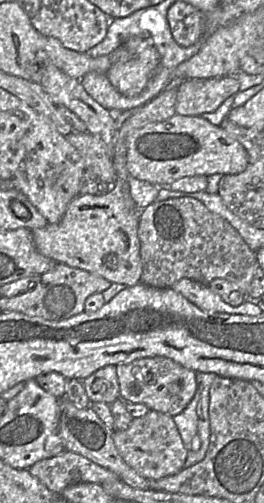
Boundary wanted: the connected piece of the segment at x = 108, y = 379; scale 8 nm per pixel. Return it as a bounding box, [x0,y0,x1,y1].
[82,365,120,404]

